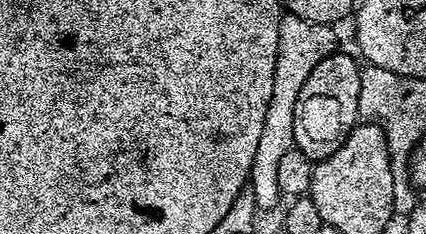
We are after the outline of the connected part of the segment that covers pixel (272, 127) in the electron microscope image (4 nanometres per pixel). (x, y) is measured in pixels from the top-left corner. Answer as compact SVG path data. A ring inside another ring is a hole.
M280 16L277 35L277 57L273 67L273 89L269 95L269 107L265 107L265 124L261 126L261 139L257 142L257 155L253 155L253 167L249 178L249 188L256 196L257 208L280 208L281 194L277 187L277 166L285 151L295 148L293 139L293 107L297 107L297 95L309 79L309 71L321 63L323 57L336 52L336 30L330 25L309 23L300 17Z

